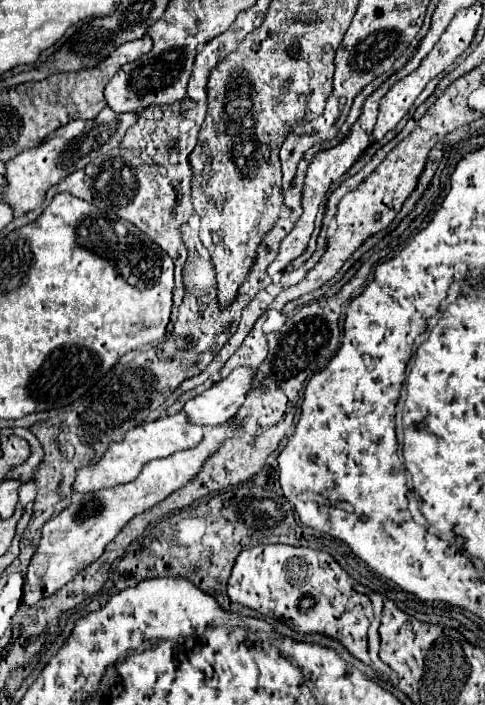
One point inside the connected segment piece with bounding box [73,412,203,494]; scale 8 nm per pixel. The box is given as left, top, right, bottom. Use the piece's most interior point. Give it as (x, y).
(123, 460)

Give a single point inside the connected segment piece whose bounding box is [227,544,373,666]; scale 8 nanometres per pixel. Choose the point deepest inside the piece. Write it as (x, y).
(307, 587)

